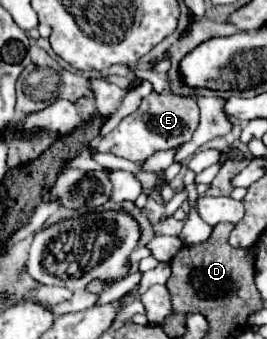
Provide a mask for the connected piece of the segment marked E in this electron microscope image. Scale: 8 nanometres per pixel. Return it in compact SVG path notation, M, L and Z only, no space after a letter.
M152 90L148 96L142 98L138 110L122 118L122 122L112 132L108 132L104 138L98 140L98 144L94 144L94 150L110 152L132 162L144 162L156 150L168 150L186 144L198 128L198 118L198 106L192 98L178 94L160 94Z

